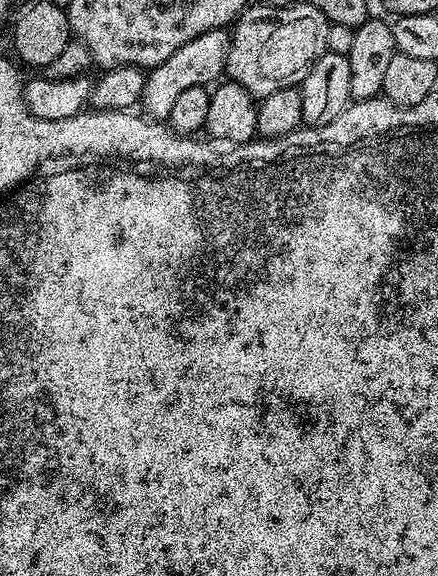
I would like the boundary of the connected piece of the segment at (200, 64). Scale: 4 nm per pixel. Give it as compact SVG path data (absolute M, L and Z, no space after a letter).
M224 28L206 30L206 34L198 34L198 38L174 50L166 62L151 69L144 77L140 94L143 115L161 122L167 121L170 109L174 107L174 101L178 94L182 94L182 90L190 90L190 86L208 86L219 81L226 72L229 39L229 33Z

